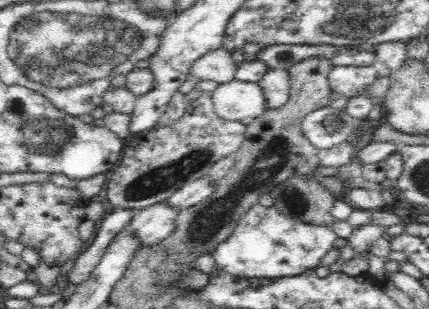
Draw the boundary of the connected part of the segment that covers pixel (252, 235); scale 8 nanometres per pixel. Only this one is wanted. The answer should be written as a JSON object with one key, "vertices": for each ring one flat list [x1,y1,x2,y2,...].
{"vertices":[[257,202,242,215,230,237,218,245,213,259,220,271,240,278,292,277,320,267,320,260,333,249,336,239,330,226,308,225,282,215,274,206,264,207]]}

